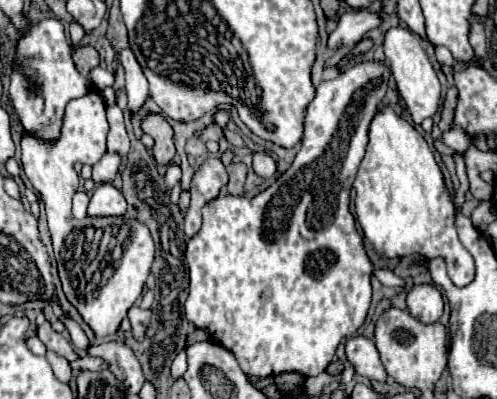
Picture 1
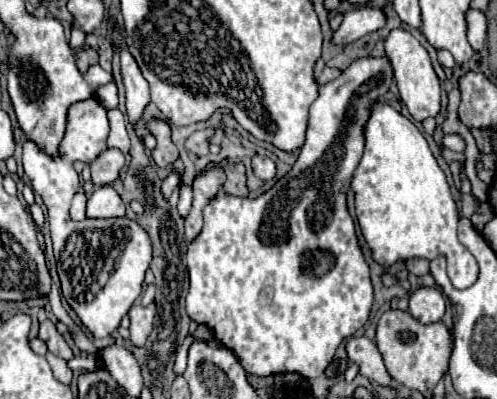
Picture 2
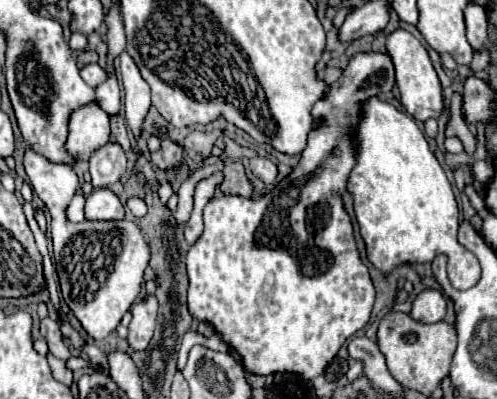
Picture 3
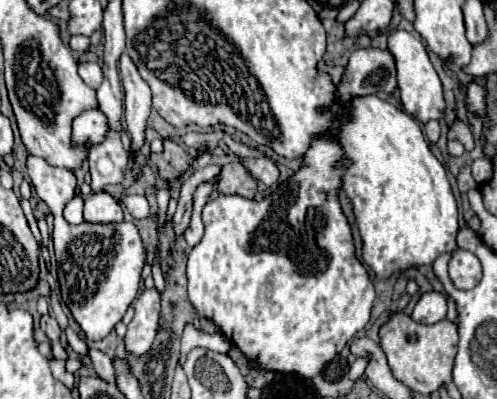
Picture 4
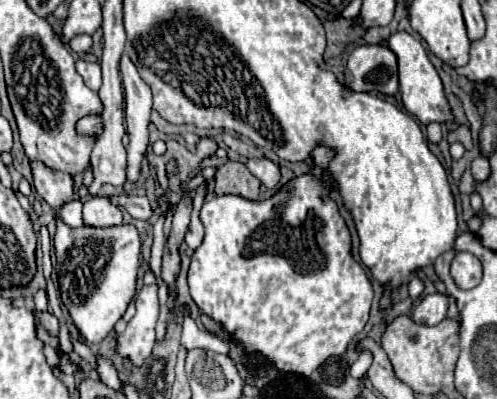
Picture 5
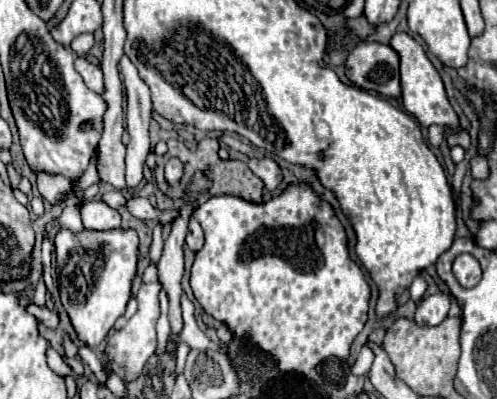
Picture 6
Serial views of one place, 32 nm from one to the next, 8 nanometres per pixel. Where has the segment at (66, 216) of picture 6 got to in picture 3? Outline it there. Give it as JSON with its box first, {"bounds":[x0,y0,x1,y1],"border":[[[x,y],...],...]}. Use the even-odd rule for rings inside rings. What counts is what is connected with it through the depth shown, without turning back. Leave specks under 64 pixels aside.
{"bounds":[66,192,86,222],"border":[[[78,192],[78,194],[72,198],[72,202],[70,202],[68,210],[66,210],[68,220],[72,220],[72,222],[82,222],[82,220],[84,220],[84,204],[86,204],[86,198],[84,198],[82,192]]]}

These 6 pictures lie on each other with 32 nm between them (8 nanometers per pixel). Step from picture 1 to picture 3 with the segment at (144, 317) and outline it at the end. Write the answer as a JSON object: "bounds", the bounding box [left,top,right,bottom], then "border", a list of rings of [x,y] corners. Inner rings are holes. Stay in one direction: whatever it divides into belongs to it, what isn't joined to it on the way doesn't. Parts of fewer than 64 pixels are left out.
{"bounds":[128,296,159,350],"border":[[[156,296],[132,304],[132,322],[128,326],[128,342],[134,350],[144,350],[152,338],[156,326],[159,304]]]}

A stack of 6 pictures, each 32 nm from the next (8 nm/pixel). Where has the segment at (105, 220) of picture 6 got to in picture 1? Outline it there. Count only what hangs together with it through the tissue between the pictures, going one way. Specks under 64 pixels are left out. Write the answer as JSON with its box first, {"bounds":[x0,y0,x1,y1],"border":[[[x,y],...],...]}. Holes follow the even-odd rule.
{"bounds":[88,182,128,216],"border":[[[110,182],[98,184],[88,204],[88,216],[122,216],[128,204],[118,188]]]}

